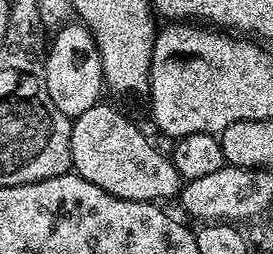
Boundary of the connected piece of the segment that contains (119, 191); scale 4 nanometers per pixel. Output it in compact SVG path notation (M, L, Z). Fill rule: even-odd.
M99 104L88 108L79 118L73 119L70 127L70 161L73 173L84 180L96 184L96 188L104 188L117 198L136 200L137 202L161 203L161 198L177 199L181 195L184 180L180 172L176 172L173 161L166 158L146 139L146 134L130 118L125 118L114 106Z

